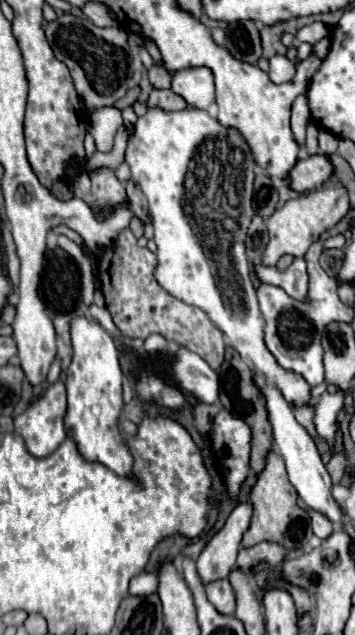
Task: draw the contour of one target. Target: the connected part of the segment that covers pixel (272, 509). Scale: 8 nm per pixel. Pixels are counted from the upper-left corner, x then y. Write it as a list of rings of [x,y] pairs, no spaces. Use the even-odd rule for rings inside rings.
[[[268,451],[266,467],[258,475],[256,485],[250,491],[250,503],[252,503],[254,511],[252,511],[250,527],[248,527],[248,531],[244,533],[244,539],[242,539],[244,547],[250,547],[250,545],[260,543],[264,539],[282,543],[288,549],[300,549],[304,545],[304,535],[308,531],[310,519],[308,519],[308,513],[298,507],[296,489],[288,481],[284,461],[282,461],[282,457],[276,451]]]

